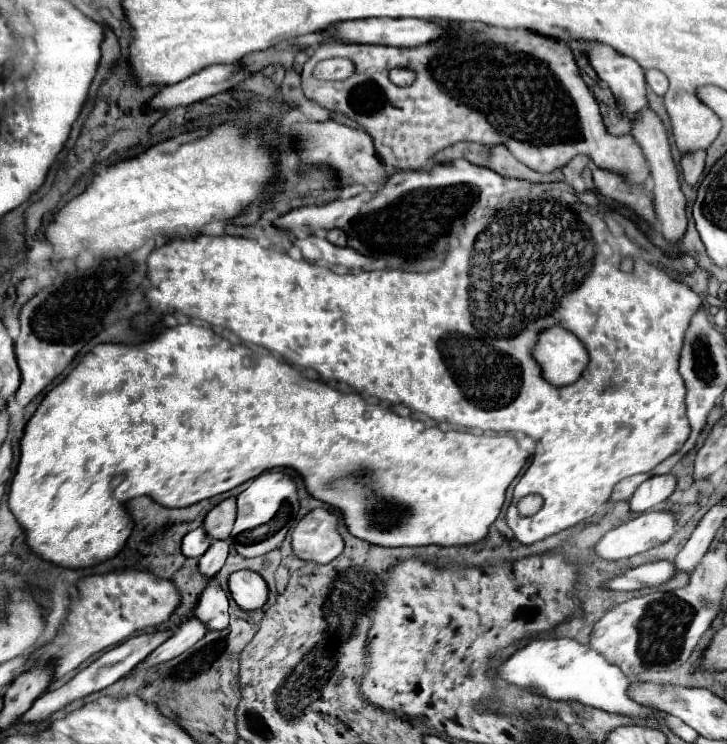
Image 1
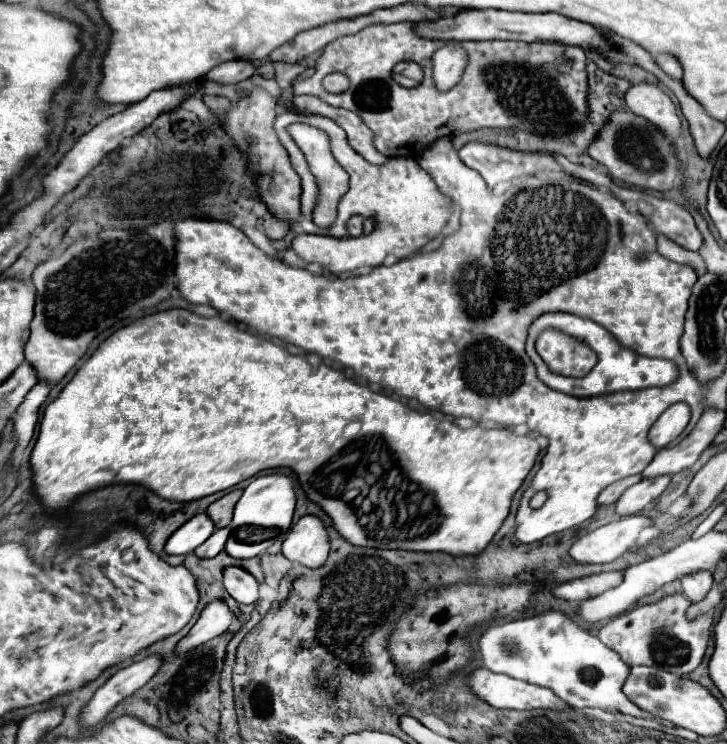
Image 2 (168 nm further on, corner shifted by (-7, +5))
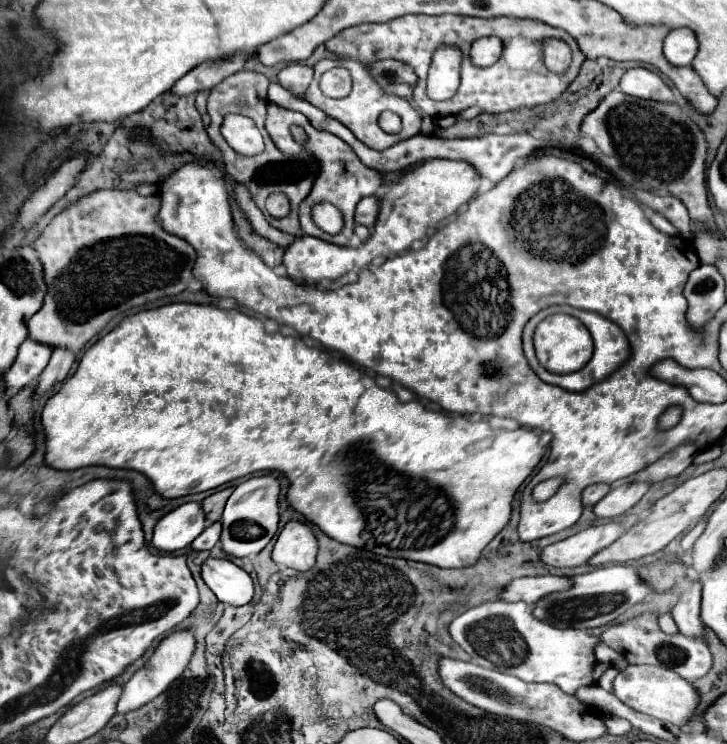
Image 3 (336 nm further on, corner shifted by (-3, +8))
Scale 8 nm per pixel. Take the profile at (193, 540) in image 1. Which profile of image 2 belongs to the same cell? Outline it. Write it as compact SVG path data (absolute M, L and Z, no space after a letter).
M196 514L192 516L188 522L184 522L176 532L172 532L172 536L166 540L164 550L168 554L190 554L194 552L204 540L208 540L208 536L212 536L214 532L214 524L208 518L208 514Z

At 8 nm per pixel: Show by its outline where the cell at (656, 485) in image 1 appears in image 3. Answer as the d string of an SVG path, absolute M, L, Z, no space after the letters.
M628 483L612 489L602 501L594 505L594 513L598 517L618 517L634 507L642 495L650 489L652 483Z

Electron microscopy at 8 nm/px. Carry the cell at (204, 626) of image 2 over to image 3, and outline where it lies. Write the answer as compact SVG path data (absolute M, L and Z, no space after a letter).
M182 629L182 631L174 631L170 633L168 637L164 637L160 641L160 645L156 647L154 655L148 659L148 663L138 669L130 681L124 685L124 693L118 701L118 713L126 713L126 711L132 711L132 709L138 709L142 707L144 703L152 701L154 697L158 697L162 691L168 689L168 685L178 679L182 675L182 671L186 669L192 653L196 649L196 635L194 635L194 629Z

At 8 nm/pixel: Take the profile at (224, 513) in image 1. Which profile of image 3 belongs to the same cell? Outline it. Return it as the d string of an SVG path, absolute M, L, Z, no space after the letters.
M226 487L222 491L216 491L212 495L208 495L204 501L202 501L202 509L206 513L206 519L210 523L218 521L220 519L220 513L224 511L224 501L228 501L228 497L232 495L232 487Z

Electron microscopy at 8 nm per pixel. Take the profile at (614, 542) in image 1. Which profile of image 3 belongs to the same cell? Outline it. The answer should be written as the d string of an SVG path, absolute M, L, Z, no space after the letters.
M606 523L584 529L564 541L544 547L542 561L552 567L578 567L590 561L600 549L606 549L624 533L622 523Z

